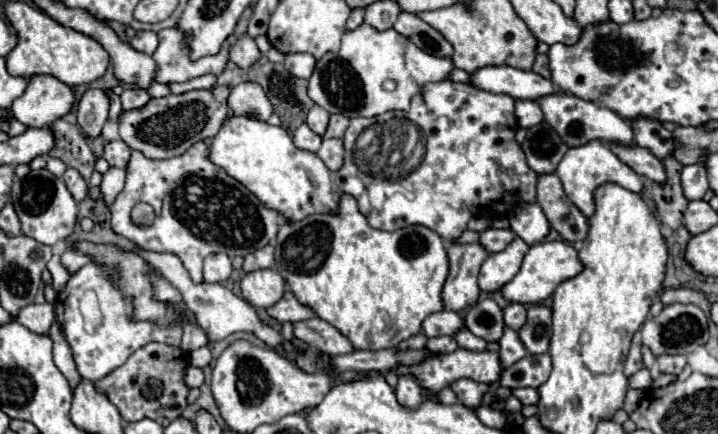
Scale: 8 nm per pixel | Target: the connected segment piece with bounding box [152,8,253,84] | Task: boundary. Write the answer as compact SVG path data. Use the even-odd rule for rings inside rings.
M247 8L243 12L238 24L236 24L236 28L234 28L234 32L232 32L232 34L228 36L228 40L222 44L222 48L220 48L218 54L214 54L214 56L202 56L202 58L198 58L198 60L190 60L190 48L186 48L186 40L184 40L184 34L182 34L180 28L172 26L172 28L164 28L162 32L158 32L160 44L158 44L156 52L152 54L154 62L158 64L158 72L156 72L154 80L156 80L156 82L162 82L162 84L172 84L172 82L186 82L186 80L190 80L190 78L204 76L204 74L210 74L210 72L212 72L214 76L220 76L220 74L224 72L226 64L228 64L230 44L234 44L240 36L246 34L252 11L253 8Z

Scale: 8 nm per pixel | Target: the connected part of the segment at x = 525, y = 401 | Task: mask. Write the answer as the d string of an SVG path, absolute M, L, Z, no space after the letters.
M519 388L515 389L515 397L517 397L523 405L536 405L539 400L539 395L534 388Z

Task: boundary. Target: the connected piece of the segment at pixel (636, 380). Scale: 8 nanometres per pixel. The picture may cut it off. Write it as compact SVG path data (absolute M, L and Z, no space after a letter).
M640 368L634 376L630 376L628 382L630 382L630 388L640 388L640 390L650 388L650 384L652 384L650 370L648 370L648 368Z

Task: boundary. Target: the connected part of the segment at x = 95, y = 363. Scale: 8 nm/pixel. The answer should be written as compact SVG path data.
M86 264L70 276L66 288L56 298L56 320L62 324L64 336L72 348L76 368L84 380L100 380L114 368L122 366L128 356L148 342L164 342L180 346L182 326L158 328L152 322L128 320L128 302L104 278L98 264Z

